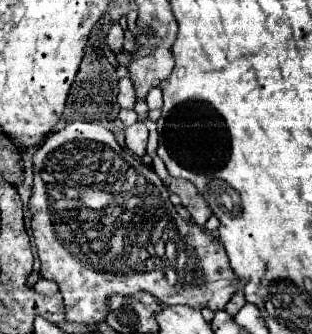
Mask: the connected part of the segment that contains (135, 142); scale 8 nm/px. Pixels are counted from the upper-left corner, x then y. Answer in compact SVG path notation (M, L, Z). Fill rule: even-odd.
M135 122L131 126L125 128L125 144L131 152L135 152L137 156L143 156L145 154L145 146L147 146L147 126L143 122Z

